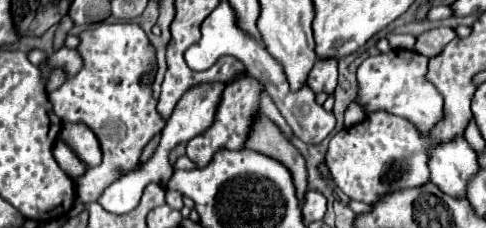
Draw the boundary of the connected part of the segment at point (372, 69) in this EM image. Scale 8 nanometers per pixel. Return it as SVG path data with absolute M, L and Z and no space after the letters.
M390 49L388 53L368 57L358 67L356 101L366 109L366 113L384 109L388 113L406 117L422 133L428 133L442 119L444 101L442 101L442 95L436 91L436 87L426 83L426 69L428 69L428 59L408 49Z

